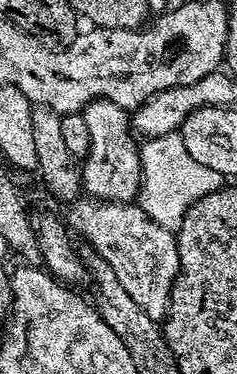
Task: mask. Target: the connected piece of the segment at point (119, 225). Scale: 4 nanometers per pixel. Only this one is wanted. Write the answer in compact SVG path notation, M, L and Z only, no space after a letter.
M82 196L68 210L68 225L97 249L96 257L111 266L124 291L143 312L156 322L162 321L169 309L173 281L181 273L176 233L149 218L140 205L128 202Z

